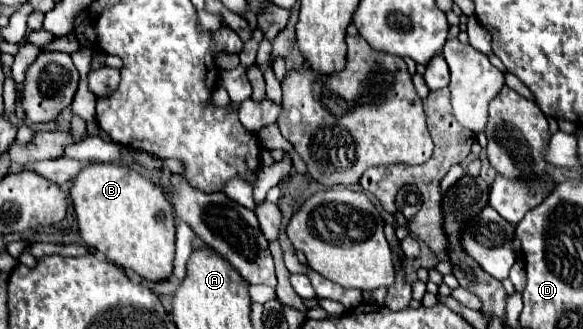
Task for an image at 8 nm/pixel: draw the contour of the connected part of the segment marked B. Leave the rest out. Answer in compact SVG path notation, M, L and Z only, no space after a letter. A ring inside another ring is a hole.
M91 163L85 169L81 169L81 173L73 179L69 195L73 199L75 215L79 221L79 233L89 247L101 251L107 261L113 261L119 267L133 269L145 279L161 281L171 275L175 255L175 213L171 201L151 179L143 179L141 173L129 169L127 165Z

